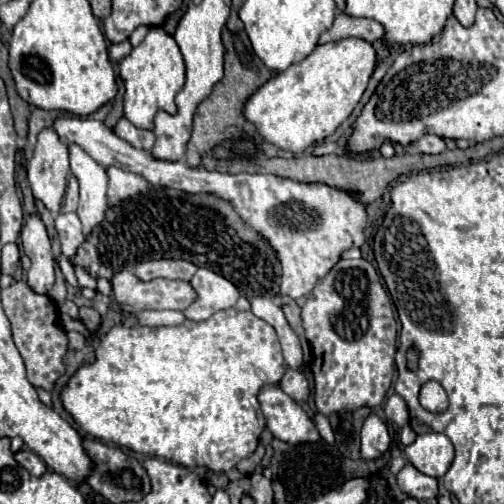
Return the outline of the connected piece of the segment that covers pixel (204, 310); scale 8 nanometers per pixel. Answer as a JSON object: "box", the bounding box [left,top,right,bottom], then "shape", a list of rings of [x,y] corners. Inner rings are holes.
{"box":[184,267,240,321],"shape":[[[200,267],[196,271],[196,275],[192,277],[190,283],[198,293],[198,299],[184,311],[186,319],[190,319],[190,321],[206,321],[216,311],[234,307],[234,303],[240,295],[238,289],[228,279],[224,279],[222,275],[210,271],[210,269],[204,269],[204,267]]]}

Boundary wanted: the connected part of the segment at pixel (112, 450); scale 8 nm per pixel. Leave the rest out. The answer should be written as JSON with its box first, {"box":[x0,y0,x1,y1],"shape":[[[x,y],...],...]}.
{"box":[82,437,150,503],"shape":[[[84,437],[82,439],[82,447],[86,451],[86,455],[92,461],[92,471],[86,477],[86,483],[100,493],[106,501],[110,503],[124,503],[124,501],[140,501],[144,497],[144,493],[148,493],[150,489],[150,481],[148,475],[144,473],[144,467],[140,465],[138,459],[134,459],[132,455],[128,455],[126,451],[122,451],[120,447],[112,447],[106,445],[98,439],[90,439]]]}

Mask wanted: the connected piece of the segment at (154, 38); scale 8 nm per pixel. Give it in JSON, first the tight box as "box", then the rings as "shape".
{"box":[120,27,184,129],"shape":[[[152,27],[146,39],[130,51],[120,63],[120,77],[124,81],[124,117],[136,127],[152,129],[156,111],[164,109],[168,113],[176,111],[174,97],[184,87],[184,59],[174,37],[162,27]]]}

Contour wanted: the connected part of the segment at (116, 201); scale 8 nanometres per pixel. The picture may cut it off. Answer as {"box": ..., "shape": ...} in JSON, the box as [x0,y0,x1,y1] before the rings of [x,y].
{"box":[106,167,150,207],"shape":[[[108,167],[106,175],[108,175],[108,205],[110,207],[116,207],[128,197],[136,197],[150,189],[150,183],[144,177],[122,171],[118,167]]]}

